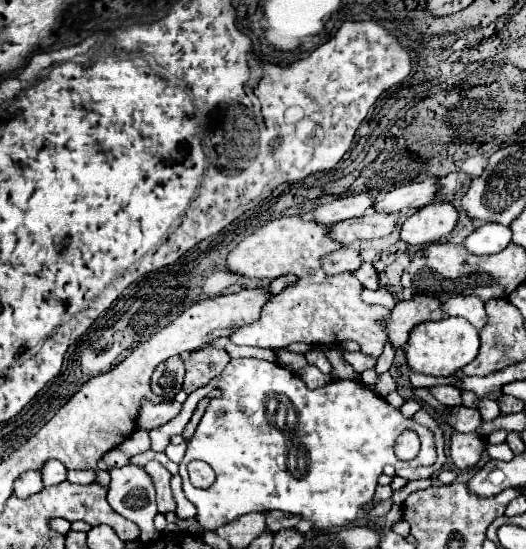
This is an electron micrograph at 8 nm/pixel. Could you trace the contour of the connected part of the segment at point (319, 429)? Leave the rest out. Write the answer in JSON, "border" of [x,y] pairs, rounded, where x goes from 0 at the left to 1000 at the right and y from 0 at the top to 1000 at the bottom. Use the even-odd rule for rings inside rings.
{"border":[[[456,652],[441,656],[426,670],[414,707],[422,710],[422,725],[399,729],[369,794],[357,801],[354,831],[342,842],[346,893],[373,922],[376,936],[369,947],[388,965],[414,965],[452,940],[510,929],[574,936],[574,944],[597,951],[597,965],[654,958],[677,947],[684,918],[707,911],[734,845],[745,845],[749,852],[776,852],[817,849],[829,842],[825,798],[817,783],[768,761],[757,743],[745,743],[730,725],[715,721],[707,707],[681,692],[631,692],[612,707],[589,710],[567,681],[521,659]],[[768,783],[787,783],[802,809],[795,831],[776,842],[757,838],[749,827],[749,805]],[[555,794],[567,801],[563,816],[551,805]],[[361,838],[388,838],[407,852],[411,878],[399,889],[380,893],[361,882],[354,856]]]}

